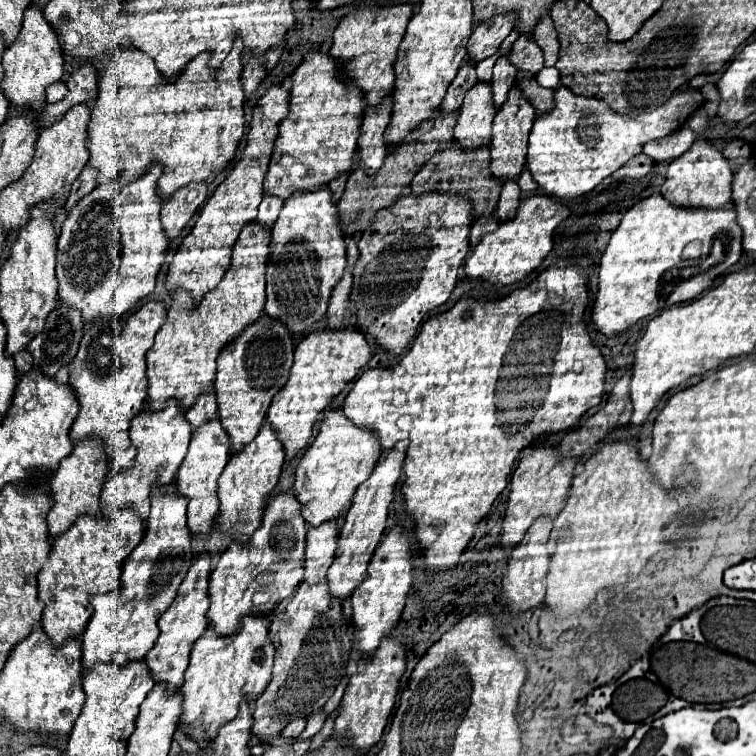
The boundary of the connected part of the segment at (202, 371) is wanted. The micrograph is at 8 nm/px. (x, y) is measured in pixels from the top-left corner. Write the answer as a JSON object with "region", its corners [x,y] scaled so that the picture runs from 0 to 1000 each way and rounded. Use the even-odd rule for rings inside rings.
{"region":[[[328,295],[310,329],[307,348],[294,372],[278,382],[265,403],[257,403],[246,385],[235,385],[225,396],[222,422],[206,440],[201,462],[193,467],[196,475],[196,533],[201,544],[212,544],[222,528],[230,528],[241,544],[254,538],[254,530],[265,520],[280,515],[286,499],[286,472],[296,456],[310,451],[325,430],[333,430],[339,419],[347,417],[352,401],[352,348],[354,348],[354,321],[357,306],[341,295]]]}

